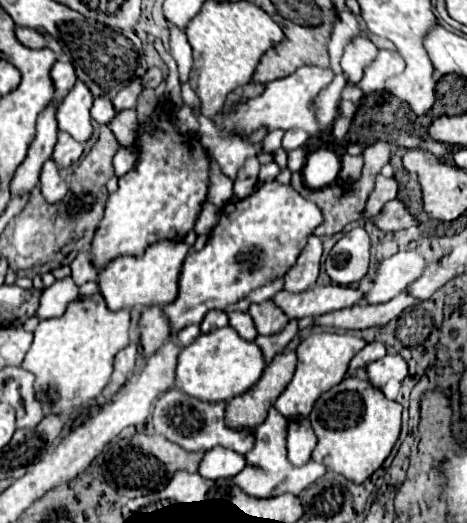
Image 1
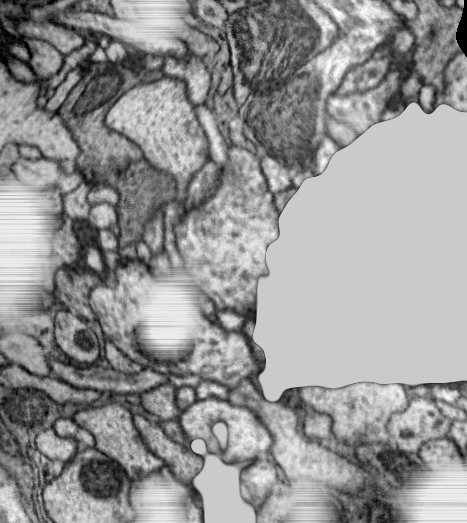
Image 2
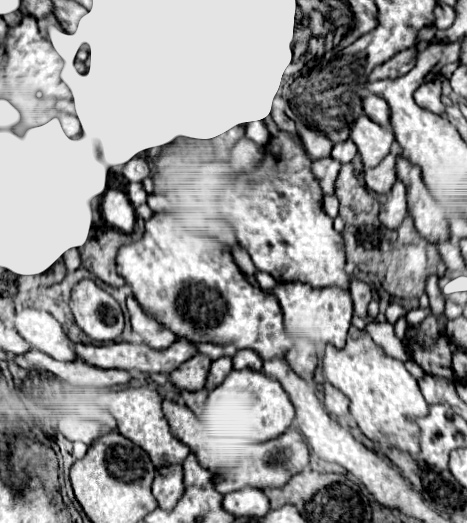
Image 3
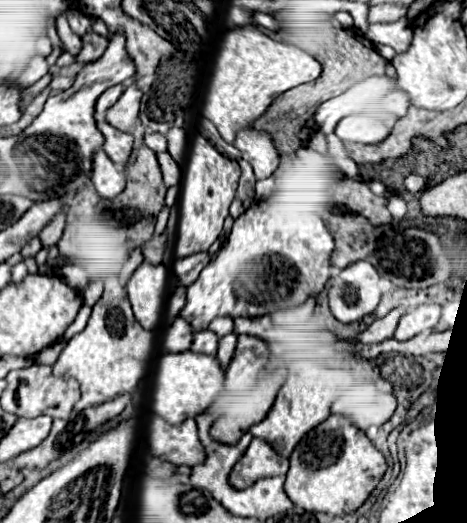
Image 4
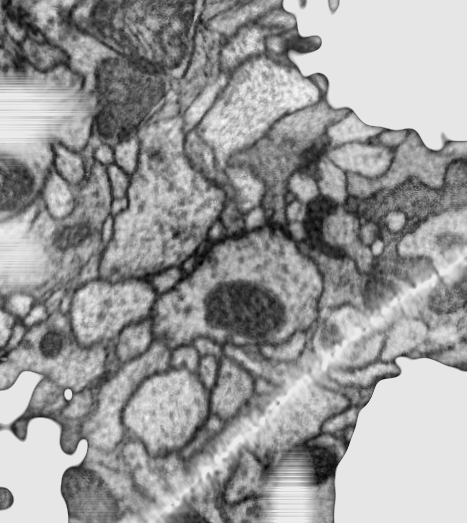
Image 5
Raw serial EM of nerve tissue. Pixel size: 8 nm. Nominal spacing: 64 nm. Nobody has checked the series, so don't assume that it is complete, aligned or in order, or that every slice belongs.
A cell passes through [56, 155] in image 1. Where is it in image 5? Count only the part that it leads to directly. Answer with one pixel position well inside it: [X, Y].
[70, 165]

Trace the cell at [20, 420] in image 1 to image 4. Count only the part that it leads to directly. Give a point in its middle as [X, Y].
[32, 393]

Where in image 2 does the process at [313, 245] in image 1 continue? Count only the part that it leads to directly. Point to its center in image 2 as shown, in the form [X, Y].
[117, 361]

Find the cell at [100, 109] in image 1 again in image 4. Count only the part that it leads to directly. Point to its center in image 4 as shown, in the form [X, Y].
[157, 142]

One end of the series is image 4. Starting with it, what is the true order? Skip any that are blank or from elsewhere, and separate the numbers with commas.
4, 5, 2, 3, 1

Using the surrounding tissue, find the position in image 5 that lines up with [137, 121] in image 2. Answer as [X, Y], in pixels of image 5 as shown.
[280, 98]

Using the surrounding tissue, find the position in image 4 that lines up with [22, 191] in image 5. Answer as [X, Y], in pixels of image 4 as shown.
[63, 171]

